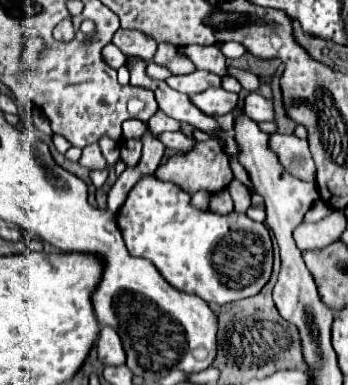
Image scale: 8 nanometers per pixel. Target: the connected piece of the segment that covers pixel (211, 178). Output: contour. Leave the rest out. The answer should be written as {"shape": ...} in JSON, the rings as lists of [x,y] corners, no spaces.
{"shape":[[[215,139],[195,141],[195,147],[189,153],[175,153],[167,159],[167,163],[159,165],[155,177],[161,181],[171,181],[181,187],[185,193],[197,193],[205,189],[207,193],[223,191],[233,181],[233,171],[227,165],[227,155],[219,151],[219,143]]]}

